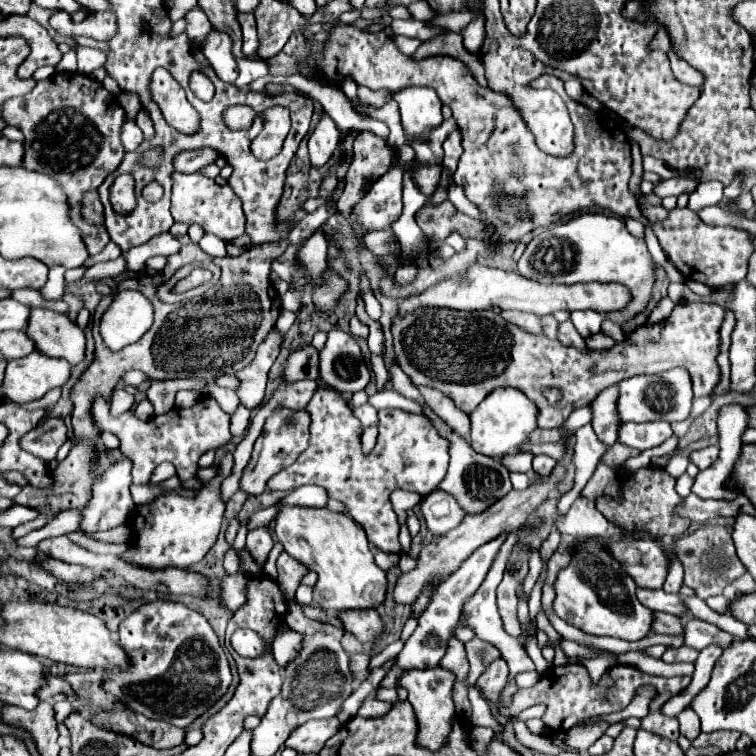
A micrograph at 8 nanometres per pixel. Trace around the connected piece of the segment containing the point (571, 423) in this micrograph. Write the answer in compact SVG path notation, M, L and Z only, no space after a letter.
M587 404L587 406L581 406L581 408L573 410L573 412L569 414L567 422L565 422L565 432L573 434L577 428L585 426L587 422L591 422L591 416L593 416L593 414L591 414L591 404Z

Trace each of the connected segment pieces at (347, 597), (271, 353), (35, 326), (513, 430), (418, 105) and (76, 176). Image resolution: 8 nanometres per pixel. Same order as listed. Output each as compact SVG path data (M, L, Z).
M279 504L275 516L277 540L285 552L315 570L319 580L313 586L313 602L327 612L339 612L349 608L375 608L385 600L387 578L385 572L373 562L373 550L369 548L365 530L349 516L337 514L325 508Z
M275 330L269 332L269 336L261 344L261 348L257 348L257 356L255 356L253 364L235 374L241 380L241 388L237 390L237 396L239 396L239 400L245 402L245 406L249 410L257 408L263 402L267 374L279 354L279 344L281 344L279 334Z
M33 308L27 336L39 352L51 358L65 358L69 364L79 364L83 360L85 334L65 314Z
M495 388L471 414L471 446L485 456L503 456L503 454L513 454L515 448L523 442L529 440L529 434L537 428L537 412L539 408L517 388Z
M403 88L393 94L393 100L399 104L401 124L409 140L419 138L443 122L441 100L433 88Z
M71 72L71 74L51 74L47 80L37 82L29 94L19 98L9 98L1 108L1 118L25 134L23 168L47 174L59 182L61 190L67 194L69 216L73 224L81 230L89 256L101 252L101 248L109 244L109 234L105 232L105 226L91 228L89 224L85 224L85 220L81 220L79 200L87 190L97 190L101 182L119 168L119 162L123 162L123 156L125 156L125 148L121 144L121 126L125 122L123 108L97 80Z

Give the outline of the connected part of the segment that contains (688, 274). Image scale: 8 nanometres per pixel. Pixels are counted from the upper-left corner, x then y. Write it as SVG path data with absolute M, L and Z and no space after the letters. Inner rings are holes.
M673 208L665 220L665 228L653 224L657 240L667 260L683 274L685 280L701 282L709 288L725 288L745 278L747 260L753 254L749 234L731 226L709 226L691 208Z

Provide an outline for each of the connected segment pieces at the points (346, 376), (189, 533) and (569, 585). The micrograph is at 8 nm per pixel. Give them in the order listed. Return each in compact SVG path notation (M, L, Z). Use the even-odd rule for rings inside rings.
M331 330L329 332L327 344L319 354L319 374L321 374L321 378L325 380L327 386L331 386L333 390L337 390L341 394L353 394L357 390L363 390L369 384L371 372L365 364L359 342L353 334L343 332L343 330Z
M225 452L223 460L217 464L217 476L205 482L193 496L181 496L177 492L167 492L151 504L135 506L131 516L131 526L137 532L137 544L125 552L121 558L145 568L189 568L199 562L215 544L225 502L221 498L221 482L233 474L233 452Z
M581 540L575 548L575 556L577 558L559 572L555 582L555 614L591 636L613 636L623 640L645 638L651 632L655 614L637 600L637 586L629 576L625 576L623 568L613 562L605 548L595 540Z

